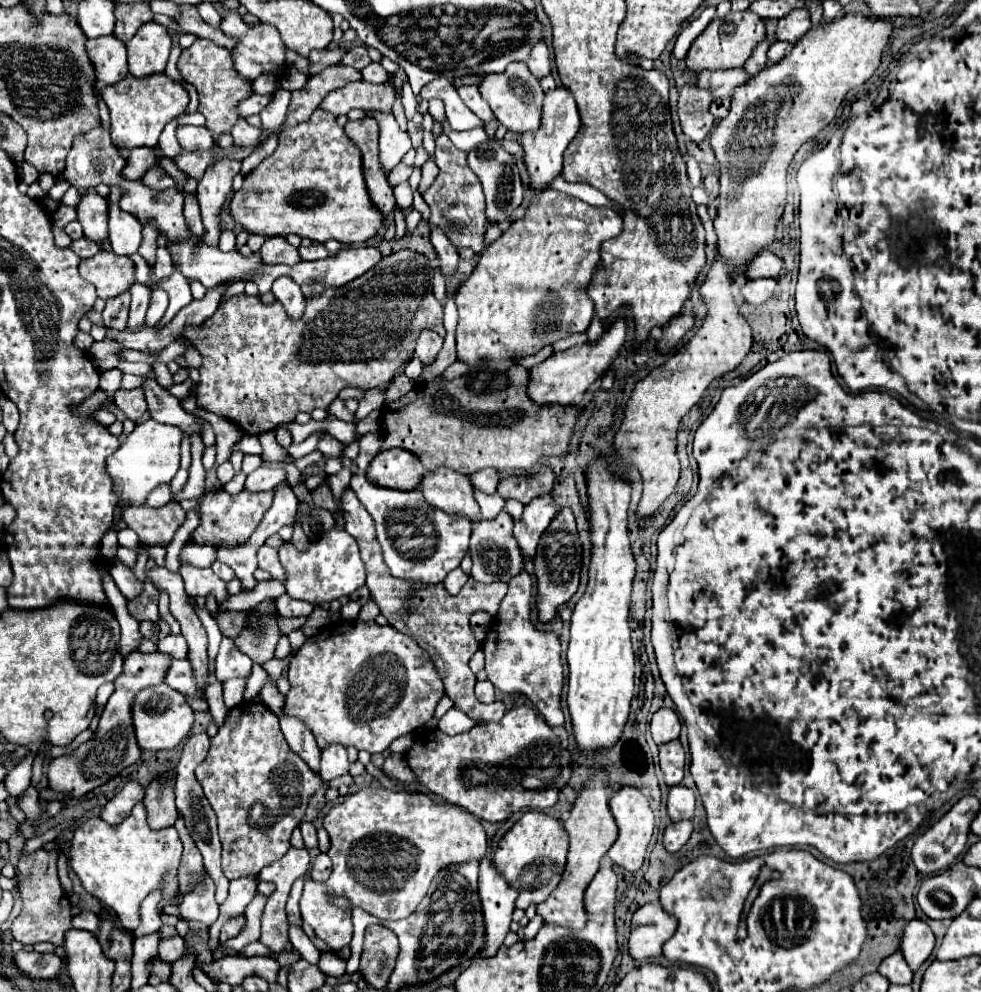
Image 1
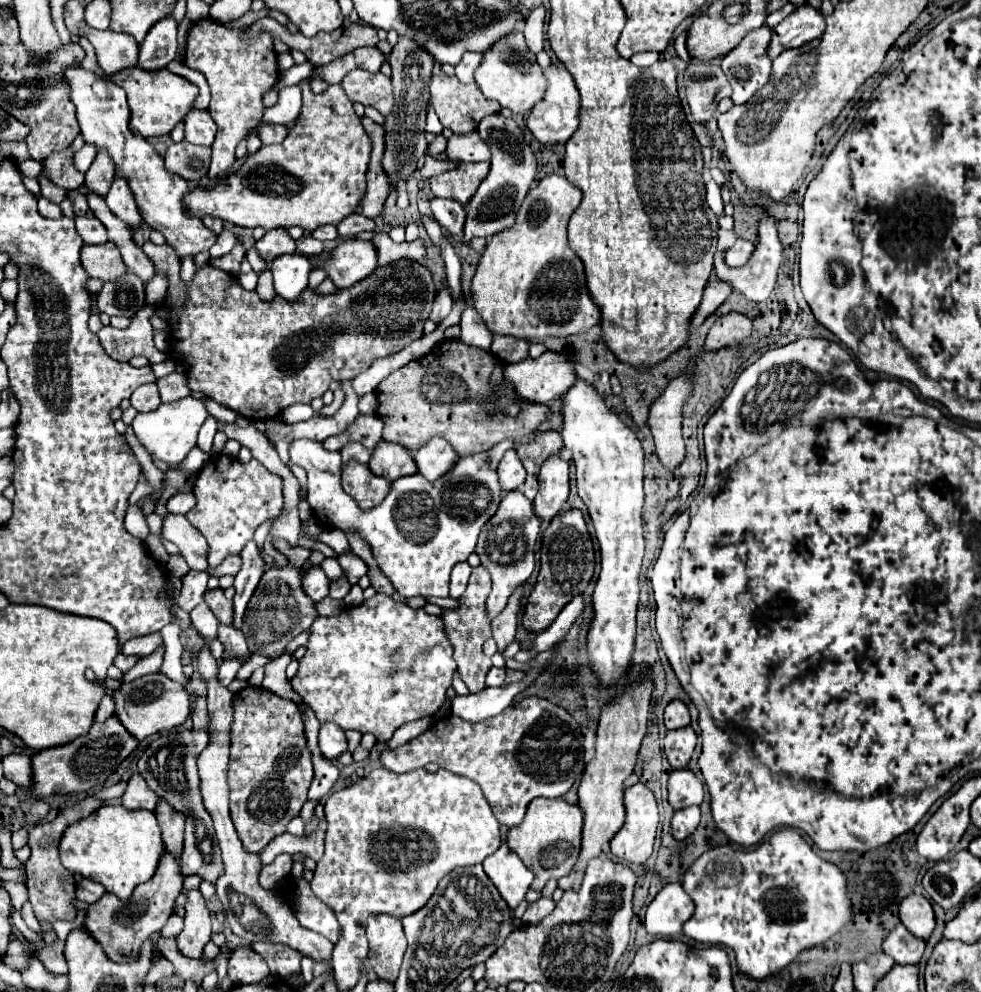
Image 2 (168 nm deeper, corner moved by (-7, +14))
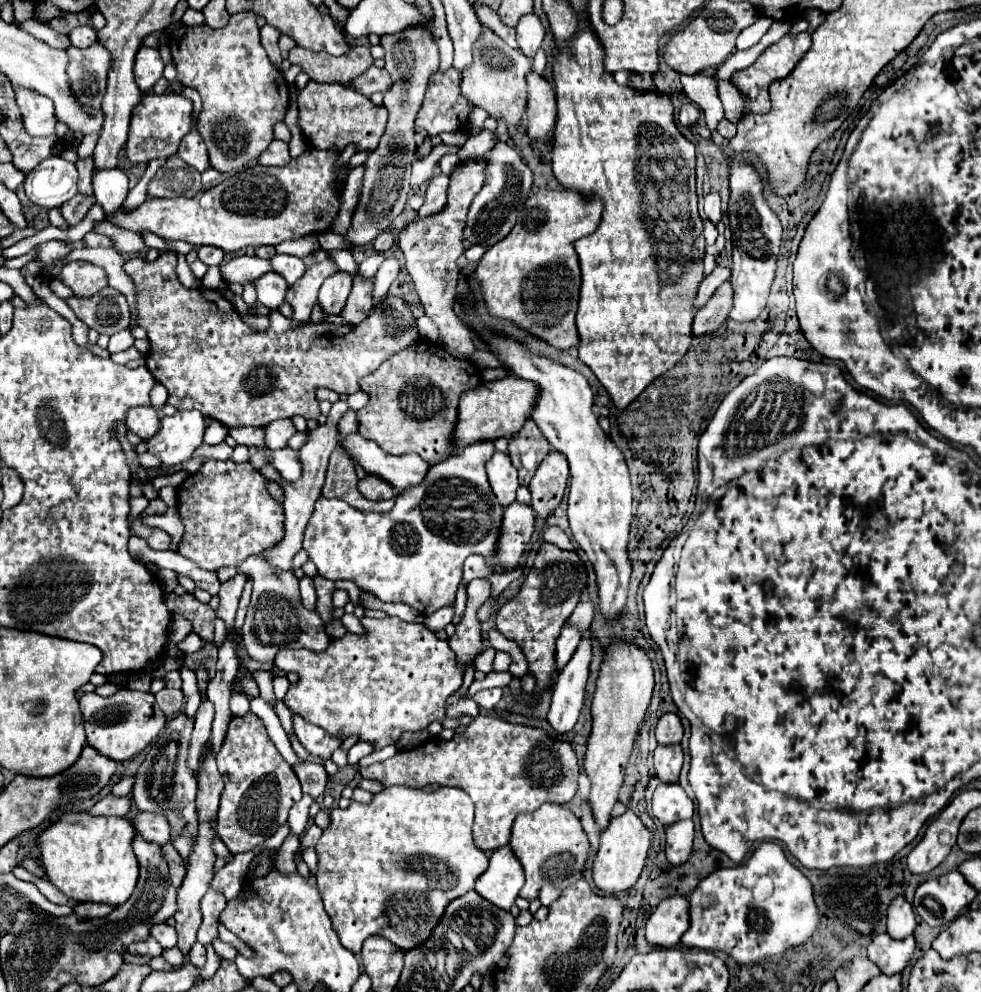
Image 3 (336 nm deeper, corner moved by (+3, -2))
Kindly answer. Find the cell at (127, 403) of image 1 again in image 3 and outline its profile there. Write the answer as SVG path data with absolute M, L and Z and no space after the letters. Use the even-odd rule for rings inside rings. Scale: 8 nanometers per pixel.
M152 406L132 408L126 420L128 420L128 428L134 434L138 434L142 440L150 440L160 430L160 416Z

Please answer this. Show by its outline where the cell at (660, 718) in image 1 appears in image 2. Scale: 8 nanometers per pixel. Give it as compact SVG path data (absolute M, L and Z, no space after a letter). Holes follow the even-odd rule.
M672 700L664 710L664 726L668 730L676 730L690 724L690 712L688 706L682 700Z

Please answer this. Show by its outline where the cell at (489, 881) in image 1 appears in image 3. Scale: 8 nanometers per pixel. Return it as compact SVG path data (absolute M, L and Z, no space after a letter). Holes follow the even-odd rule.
M510 844L500 846L490 856L488 870L476 880L476 892L502 910L510 910L520 888L524 886L524 870Z

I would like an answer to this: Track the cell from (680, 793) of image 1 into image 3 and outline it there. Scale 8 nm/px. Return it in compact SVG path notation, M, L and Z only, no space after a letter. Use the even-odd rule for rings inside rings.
M660 784L652 796L652 812L664 824L692 818L694 804L680 784Z

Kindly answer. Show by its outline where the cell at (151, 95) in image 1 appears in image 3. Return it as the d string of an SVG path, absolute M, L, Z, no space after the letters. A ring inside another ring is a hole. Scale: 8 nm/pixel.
M144 94L136 106L130 122L130 134L126 142L126 156L132 164L148 164L156 158L170 158L178 152L180 140L192 128L192 102L180 94Z

